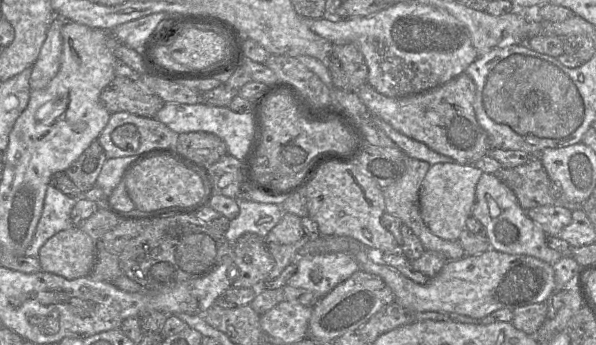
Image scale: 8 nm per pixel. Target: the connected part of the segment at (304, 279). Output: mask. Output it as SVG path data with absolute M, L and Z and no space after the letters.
M344 252L302 254L296 262L297 271L287 285L307 289L318 297L325 296L360 270L354 257Z

